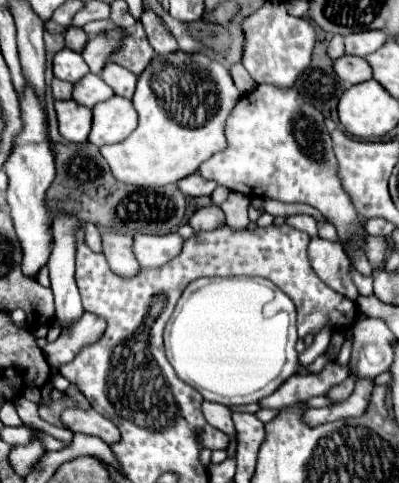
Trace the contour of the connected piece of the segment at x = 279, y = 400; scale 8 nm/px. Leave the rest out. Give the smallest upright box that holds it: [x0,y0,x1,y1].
[260,363,348,409]

